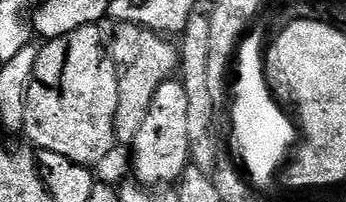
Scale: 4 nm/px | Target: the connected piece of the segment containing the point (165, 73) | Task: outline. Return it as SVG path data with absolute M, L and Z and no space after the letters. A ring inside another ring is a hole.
M111 17L103 20L102 34L118 73L118 113L114 117L116 142L130 145L134 137L138 137L142 121L146 121L146 113L150 109L150 101L154 101L154 93L158 93L158 85L177 74L180 52L177 44L159 31L151 31L133 23L118 23Z

